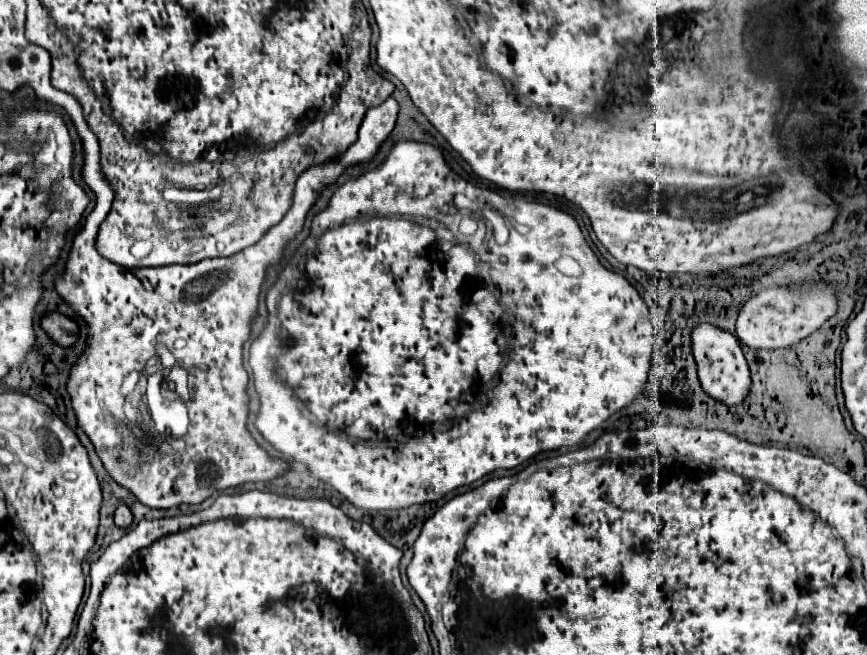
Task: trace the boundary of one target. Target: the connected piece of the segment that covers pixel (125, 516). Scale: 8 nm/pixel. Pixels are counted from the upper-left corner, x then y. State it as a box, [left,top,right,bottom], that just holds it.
[114,503,132,527]

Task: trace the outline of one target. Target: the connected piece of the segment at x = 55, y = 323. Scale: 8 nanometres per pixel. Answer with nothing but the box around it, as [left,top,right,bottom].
[40,313,78,347]

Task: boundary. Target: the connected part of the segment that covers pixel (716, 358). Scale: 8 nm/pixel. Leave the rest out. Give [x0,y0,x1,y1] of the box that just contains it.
[690,323,750,405]

